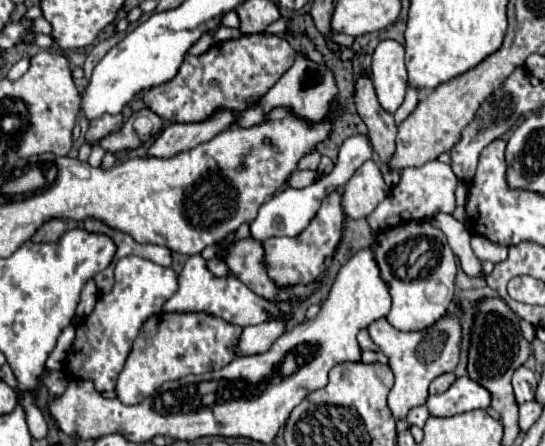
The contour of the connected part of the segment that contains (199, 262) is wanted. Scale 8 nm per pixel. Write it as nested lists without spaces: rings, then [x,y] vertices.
[[[190,256],[186,260],[182,272],[178,274],[178,292],[162,306],[162,310],[164,312],[206,312],[224,318],[230,324],[238,324],[242,328],[268,322],[270,318],[288,320],[288,316],[282,314],[274,302],[248,290],[236,276],[224,276],[224,278],[214,276],[208,270],[206,260],[202,256]]]

